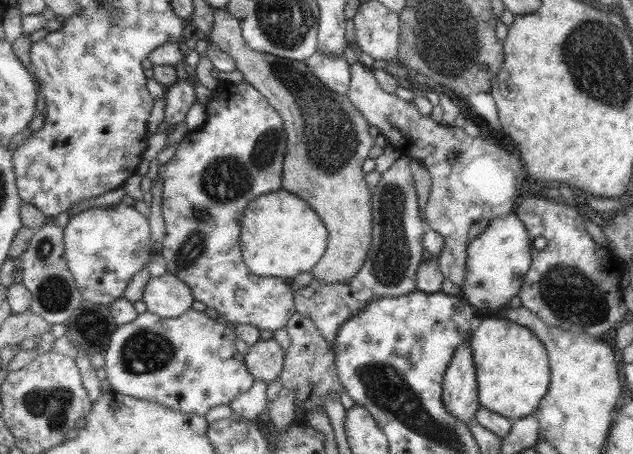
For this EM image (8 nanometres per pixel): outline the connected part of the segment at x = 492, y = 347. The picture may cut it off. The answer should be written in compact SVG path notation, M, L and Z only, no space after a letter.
M483 316L472 330L470 349L476 365L480 405L511 420L532 415L550 382L548 353L539 338L518 323Z

